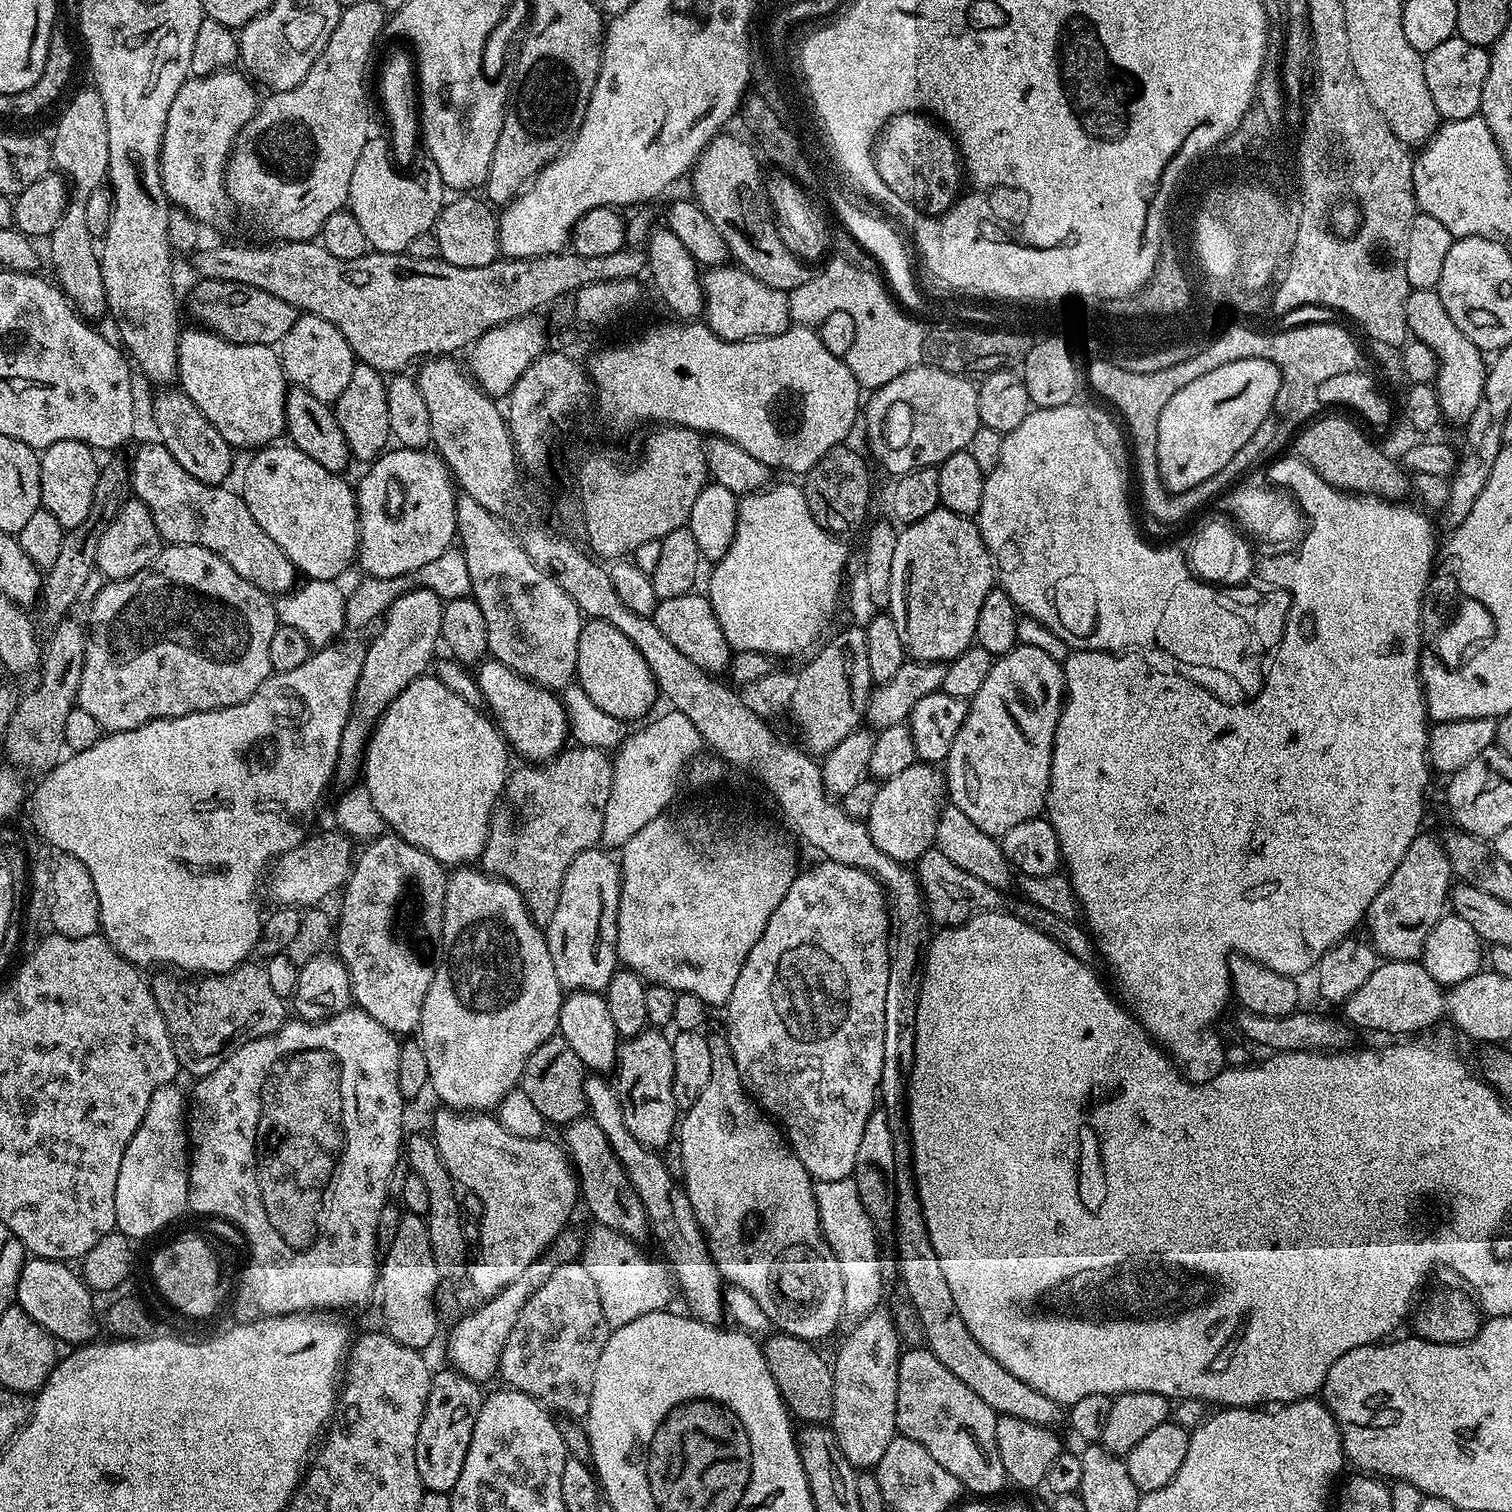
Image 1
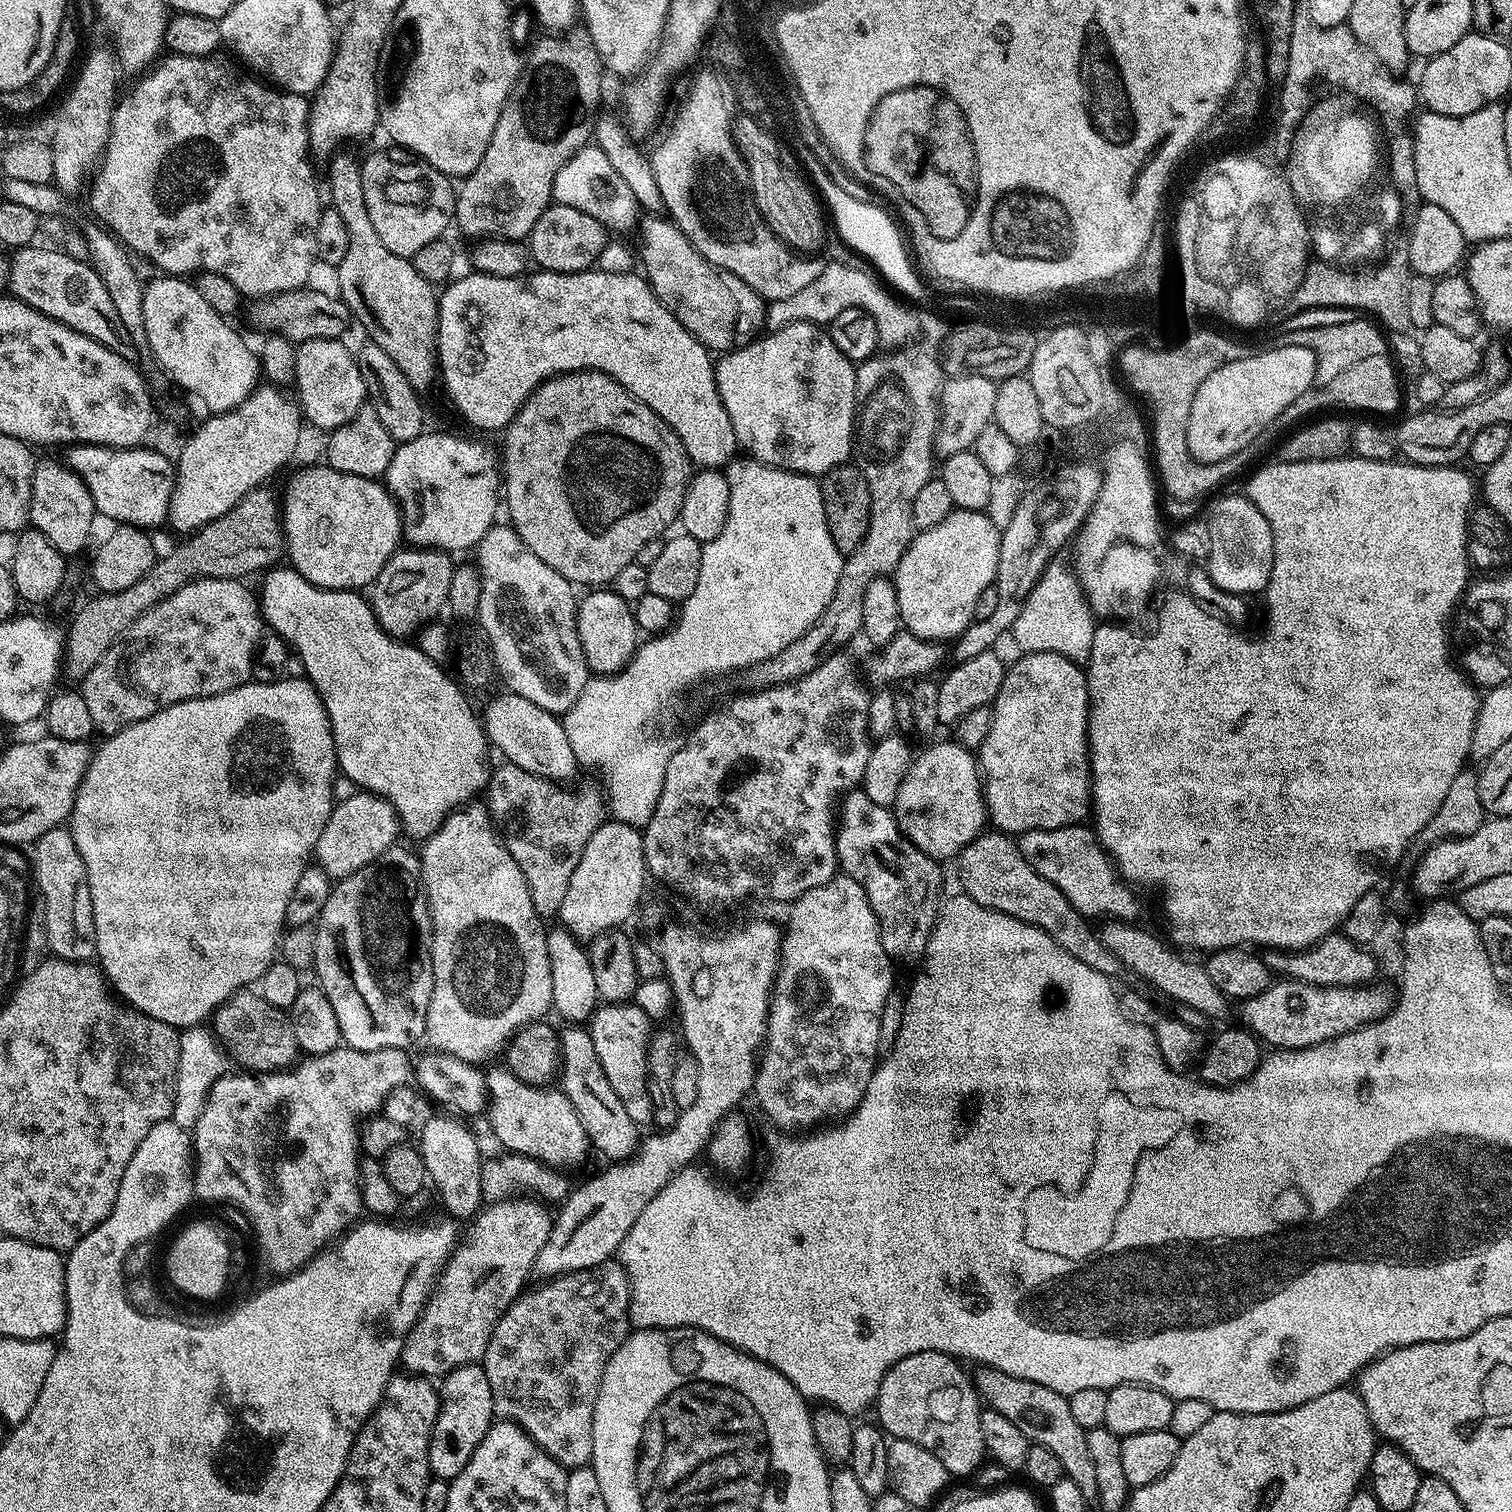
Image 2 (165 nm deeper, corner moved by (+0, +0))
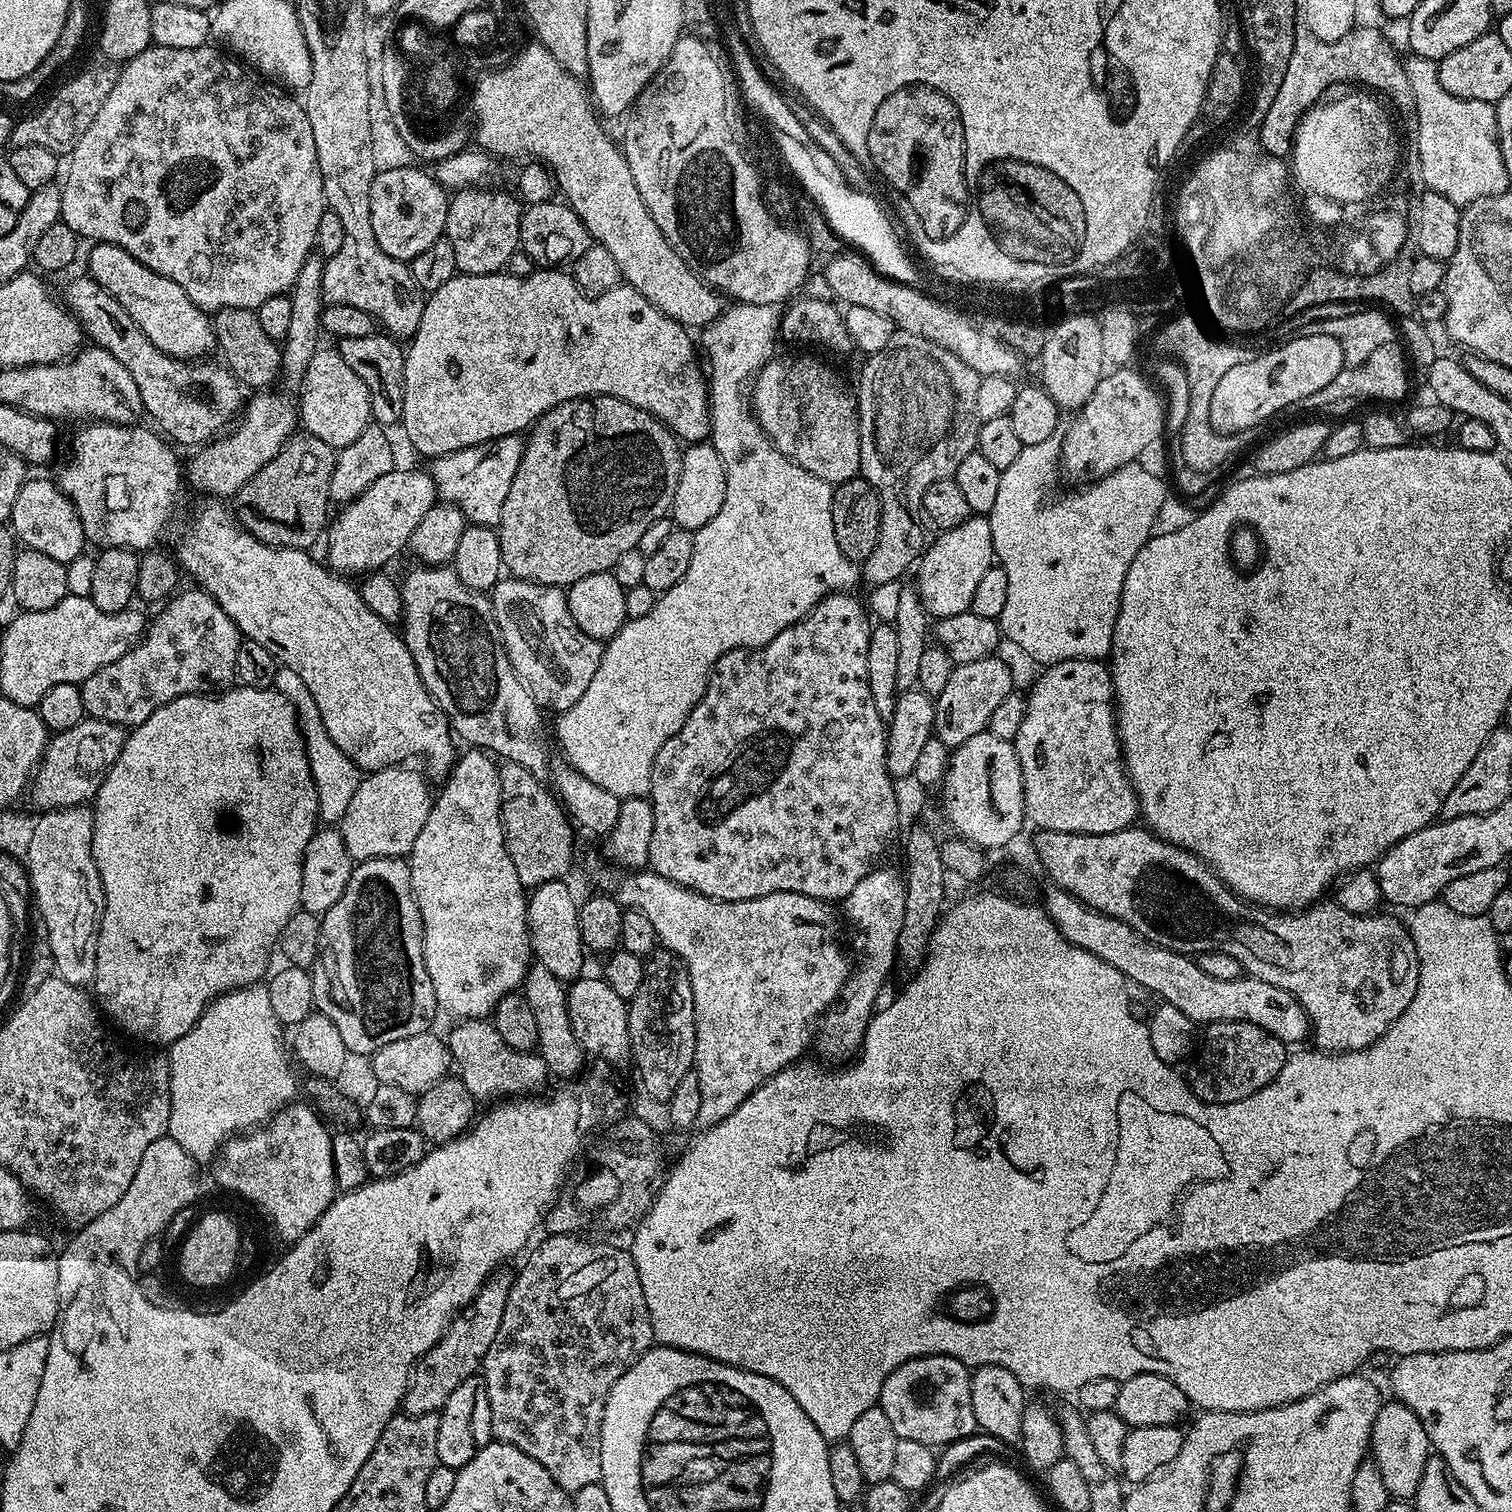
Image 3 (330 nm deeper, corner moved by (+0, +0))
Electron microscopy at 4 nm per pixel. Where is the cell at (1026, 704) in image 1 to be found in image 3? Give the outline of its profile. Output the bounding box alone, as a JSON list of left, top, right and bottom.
[1014,660,1138,834]

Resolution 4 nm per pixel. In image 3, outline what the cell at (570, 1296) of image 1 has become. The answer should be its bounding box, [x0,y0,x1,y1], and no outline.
[482,1234,654,1494]

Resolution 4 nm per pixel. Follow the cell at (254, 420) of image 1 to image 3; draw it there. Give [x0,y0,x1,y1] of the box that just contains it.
[87,242,216,362]

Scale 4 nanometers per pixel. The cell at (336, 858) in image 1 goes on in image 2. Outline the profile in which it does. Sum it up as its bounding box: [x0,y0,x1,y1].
[314,790,402,880]

